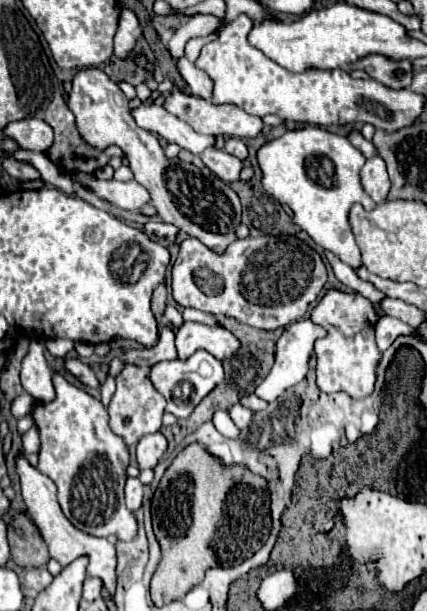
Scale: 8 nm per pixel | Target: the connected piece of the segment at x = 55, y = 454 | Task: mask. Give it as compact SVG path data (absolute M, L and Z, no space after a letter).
M54 371L52 383L56 389L54 401L36 401L32 407L42 443L36 469L56 483L58 503L74 527L94 537L134 539L136 519L124 505L126 467L130 465L126 443L108 427L108 411L102 401L70 385L58 371Z

